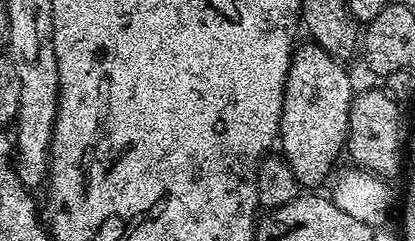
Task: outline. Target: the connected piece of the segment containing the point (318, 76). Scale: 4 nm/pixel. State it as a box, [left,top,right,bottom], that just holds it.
[277,42,353,188]

